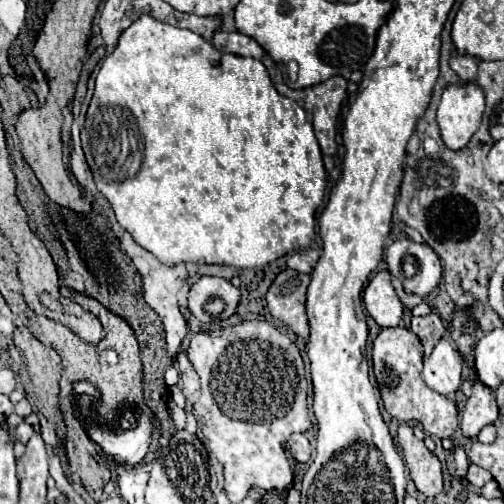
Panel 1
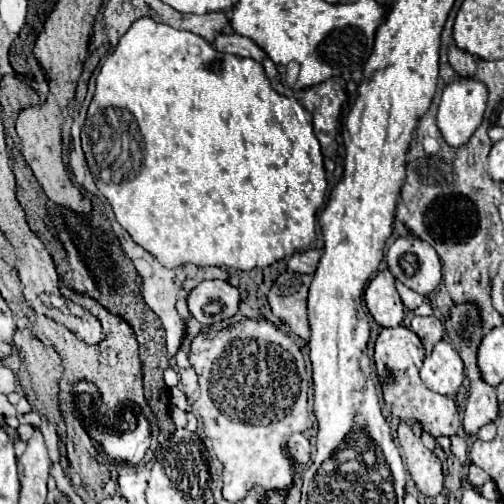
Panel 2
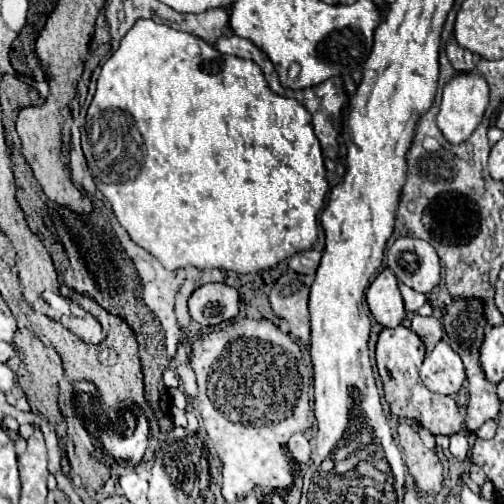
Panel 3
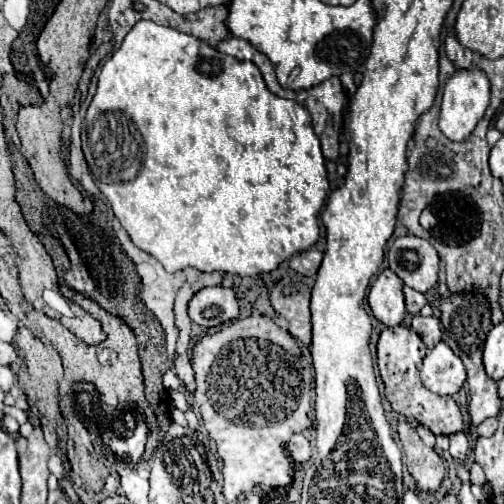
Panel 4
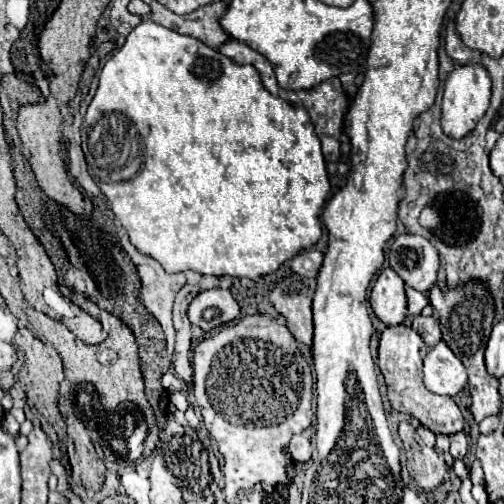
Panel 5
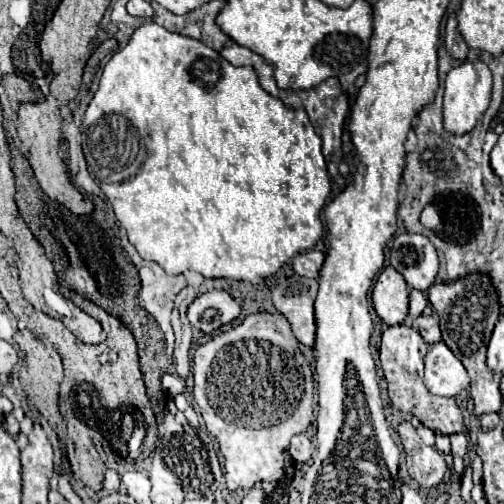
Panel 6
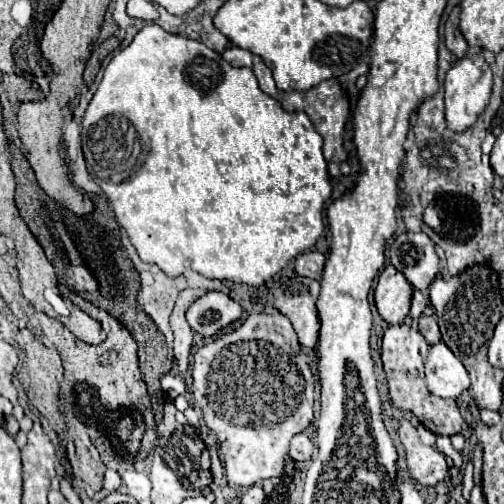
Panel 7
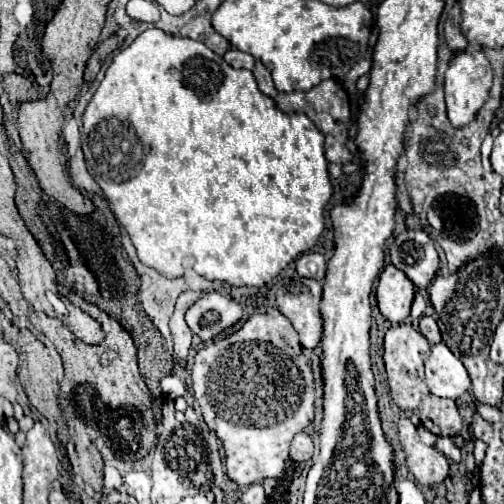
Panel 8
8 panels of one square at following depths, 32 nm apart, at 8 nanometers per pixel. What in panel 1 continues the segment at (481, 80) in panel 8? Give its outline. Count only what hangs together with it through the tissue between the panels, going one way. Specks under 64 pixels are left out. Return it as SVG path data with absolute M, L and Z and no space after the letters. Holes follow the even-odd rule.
M458 82L444 90L438 106L438 126L450 150L460 150L468 144L482 122L484 104L486 94L478 82Z

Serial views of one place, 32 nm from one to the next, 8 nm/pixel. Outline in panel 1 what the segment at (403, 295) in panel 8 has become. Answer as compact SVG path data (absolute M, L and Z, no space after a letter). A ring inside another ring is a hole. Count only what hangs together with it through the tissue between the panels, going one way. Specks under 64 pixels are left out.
M378 272L364 290L364 306L378 326L398 326L404 314L404 306L390 282L390 272Z

